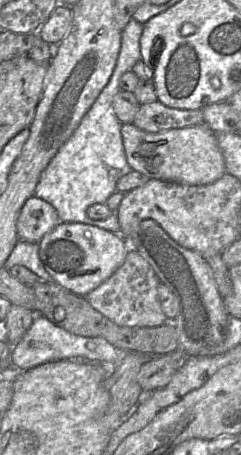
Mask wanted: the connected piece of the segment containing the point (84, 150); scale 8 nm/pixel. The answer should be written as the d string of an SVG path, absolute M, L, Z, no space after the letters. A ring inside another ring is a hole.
M133 18L127 23L122 31L118 58L109 82L72 136L42 172L37 183L34 195L49 202L56 209L61 222L95 225L110 232L120 233L120 227L117 227L115 222L94 220L87 214L87 209L93 204L103 203L107 204L112 211L118 210L127 193L117 191L118 180L129 173L132 168L126 159L123 146L122 123L113 110L112 102L114 96L121 90L120 77L124 73L132 71L133 66L141 60L140 37L142 30L143 25Z

